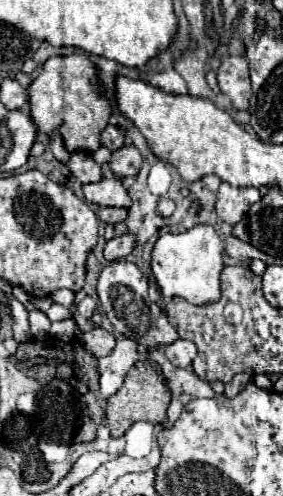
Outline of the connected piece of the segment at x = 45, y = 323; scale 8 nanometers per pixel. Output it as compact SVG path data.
M30 311L30 331L36 341L44 341L48 337L50 319L42 311Z

